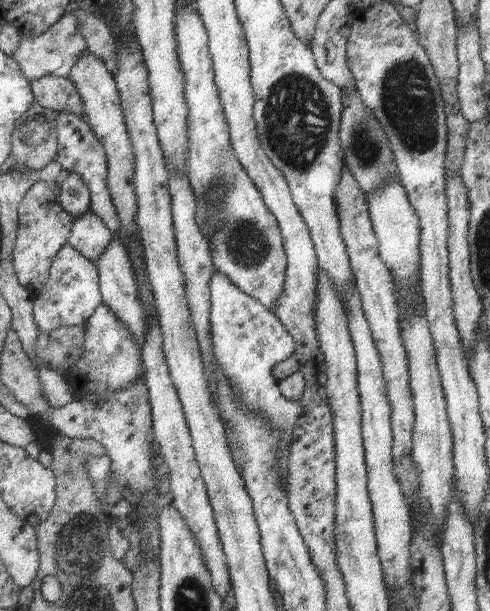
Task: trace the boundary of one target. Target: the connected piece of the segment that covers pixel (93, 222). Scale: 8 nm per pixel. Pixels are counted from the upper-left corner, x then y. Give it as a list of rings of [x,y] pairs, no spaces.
[[[90,210],[82,217],[76,218],[69,244],[96,264],[113,238],[114,234],[108,229],[103,218]]]

